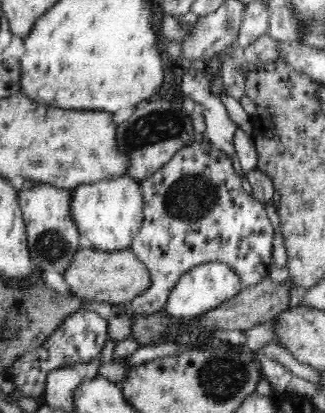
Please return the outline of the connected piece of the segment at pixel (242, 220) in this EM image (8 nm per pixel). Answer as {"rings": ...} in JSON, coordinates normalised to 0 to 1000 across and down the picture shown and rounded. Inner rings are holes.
{"rings":[[[631,339],[588,341],[548,361],[471,426],[455,426],[428,443],[437,470],[437,538],[415,571],[403,576],[400,605],[449,644],[462,683],[397,736],[409,755],[455,763],[502,751],[557,668],[625,637],[698,637],[729,659],[748,695],[791,688],[828,663],[846,564],[815,516],[815,496],[754,465],[742,431],[723,419],[711,378],[680,368],[665,351]]]}

